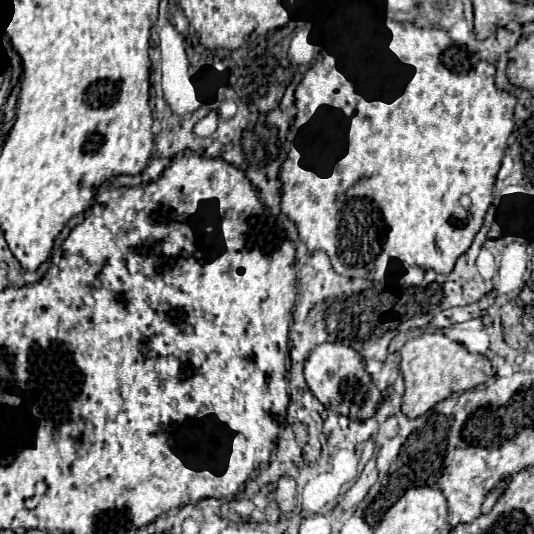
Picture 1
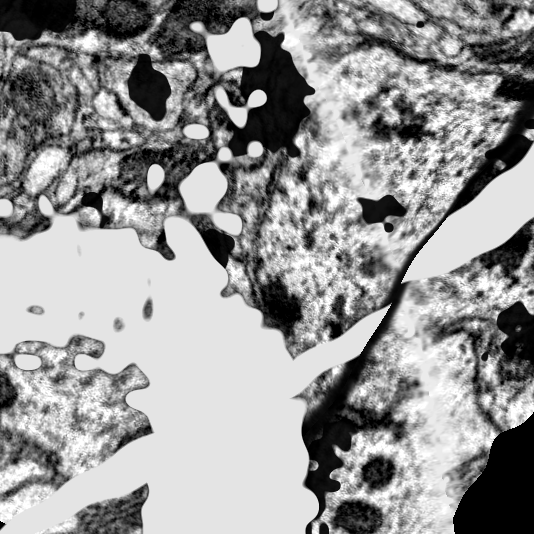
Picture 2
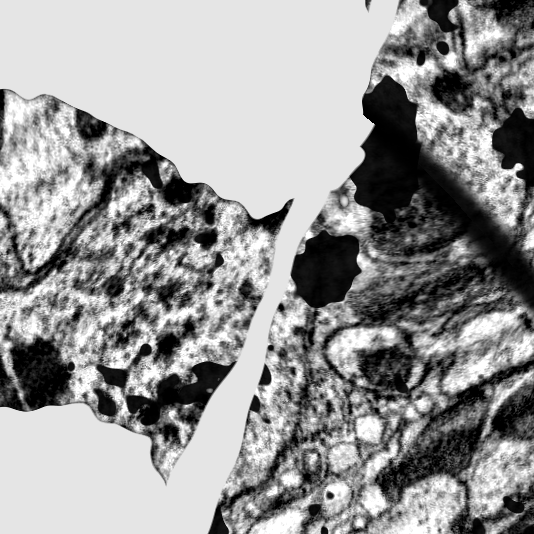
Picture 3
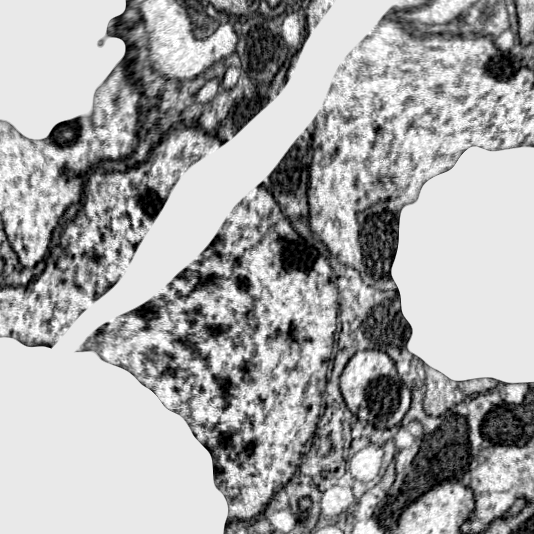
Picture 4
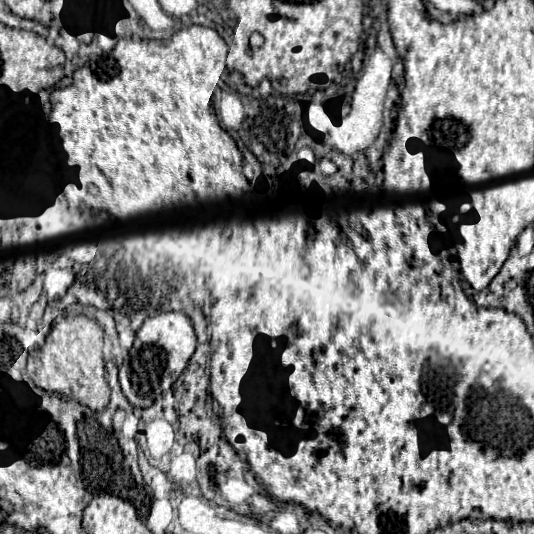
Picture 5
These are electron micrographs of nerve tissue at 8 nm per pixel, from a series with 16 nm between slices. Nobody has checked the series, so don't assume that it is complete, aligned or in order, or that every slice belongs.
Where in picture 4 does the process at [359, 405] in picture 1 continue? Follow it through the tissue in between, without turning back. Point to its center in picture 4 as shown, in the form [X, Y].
[369, 382]

